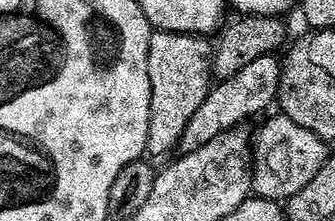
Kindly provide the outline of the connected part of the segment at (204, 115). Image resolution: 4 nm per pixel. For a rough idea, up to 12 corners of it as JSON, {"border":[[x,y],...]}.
{"border":[[272,54],[216,83],[197,106],[180,153],[266,113],[279,95]]}

